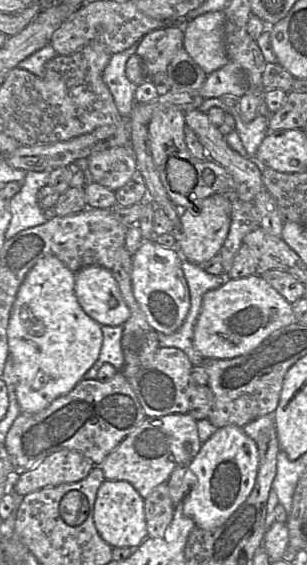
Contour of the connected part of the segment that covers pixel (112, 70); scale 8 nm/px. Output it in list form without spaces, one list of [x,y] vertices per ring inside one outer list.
[[[136,43],[122,52],[112,54],[102,75],[120,115],[124,118],[129,117],[135,103],[137,85],[126,76],[126,63],[136,53],[137,48],[138,44]]]

